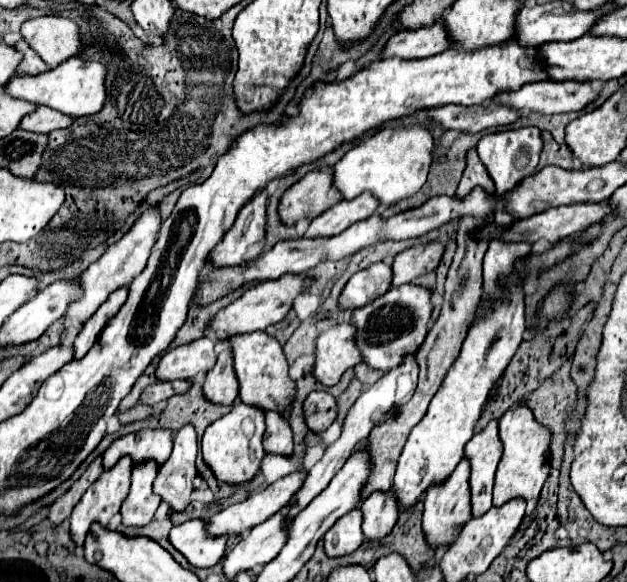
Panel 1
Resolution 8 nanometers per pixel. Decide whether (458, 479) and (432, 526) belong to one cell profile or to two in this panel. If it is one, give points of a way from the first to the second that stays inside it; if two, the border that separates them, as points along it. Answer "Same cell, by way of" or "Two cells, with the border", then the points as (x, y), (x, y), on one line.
Same cell, by way of (441, 512)

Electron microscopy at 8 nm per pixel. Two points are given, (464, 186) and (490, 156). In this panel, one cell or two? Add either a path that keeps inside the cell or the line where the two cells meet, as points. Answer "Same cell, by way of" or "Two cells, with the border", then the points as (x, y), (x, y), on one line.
Two cells, with the border (476, 147), (481, 162), (483, 162), (485, 168), (487, 168), (489, 174), (491, 175), (491, 178), (493, 179), (493, 182), (495, 183), (494, 191)

